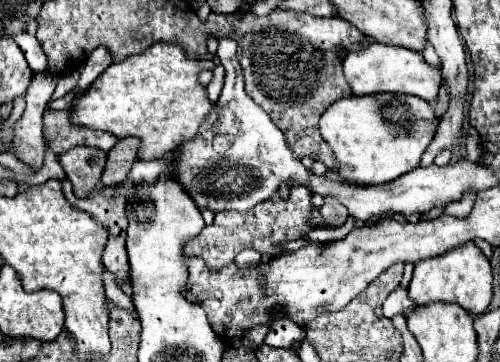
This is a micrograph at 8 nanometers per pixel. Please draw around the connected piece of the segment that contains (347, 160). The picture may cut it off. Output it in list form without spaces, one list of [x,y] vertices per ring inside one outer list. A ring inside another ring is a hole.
[[[351,96],[333,102],[321,116],[319,128],[323,140],[327,140],[339,162],[339,170],[333,172],[333,180],[345,178],[369,186],[391,182],[419,166],[419,160],[435,134],[435,114],[431,104],[419,96]]]

